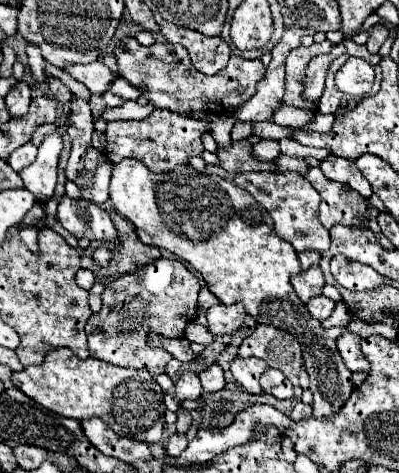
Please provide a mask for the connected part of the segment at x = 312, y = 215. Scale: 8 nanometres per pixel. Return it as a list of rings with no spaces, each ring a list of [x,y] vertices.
[[[244,171],[232,177],[232,183],[246,189],[274,219],[274,229],[280,239],[292,243],[296,251],[318,251],[324,253],[330,247],[330,233],[318,221],[320,195],[310,183],[300,175],[278,175],[270,171]]]

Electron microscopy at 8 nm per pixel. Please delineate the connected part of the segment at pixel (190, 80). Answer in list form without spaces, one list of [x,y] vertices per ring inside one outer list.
[[[126,37],[114,53],[118,61],[118,75],[140,89],[154,107],[162,107],[174,113],[204,111],[234,115],[234,111],[256,93],[258,81],[262,81],[262,75],[266,75],[260,59],[246,61],[238,55],[230,55],[228,67],[218,75],[202,75],[192,67],[188,51],[174,43],[154,43],[150,47],[142,47],[136,39]]]

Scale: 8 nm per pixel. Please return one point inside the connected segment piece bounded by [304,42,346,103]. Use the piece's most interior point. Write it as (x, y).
(316, 71)

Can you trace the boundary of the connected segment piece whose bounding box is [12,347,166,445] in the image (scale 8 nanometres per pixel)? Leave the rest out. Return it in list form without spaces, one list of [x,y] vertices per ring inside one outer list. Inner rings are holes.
[[[60,347],[52,349],[44,363],[12,373],[12,383],[52,413],[78,421],[100,417],[118,435],[134,441],[152,445],[158,443],[164,433],[164,391],[146,371],[116,367],[94,357],[82,361],[70,349]]]

